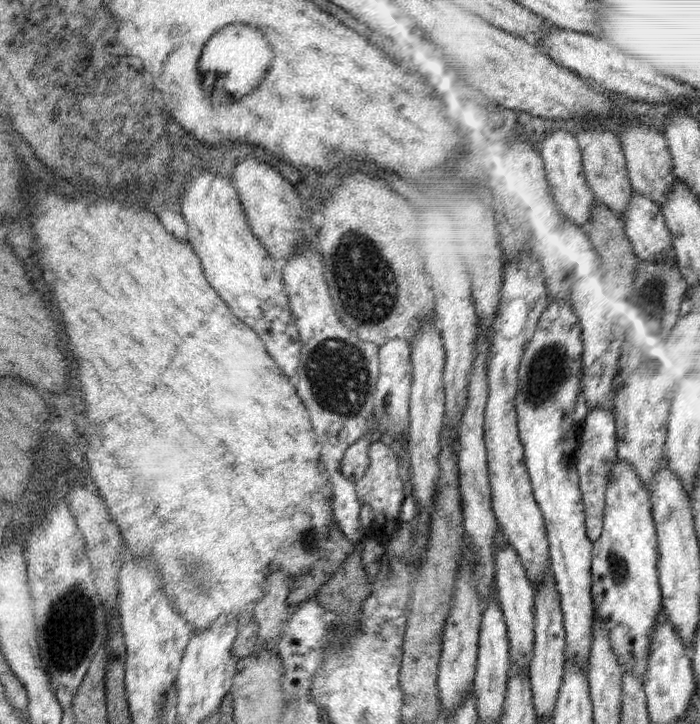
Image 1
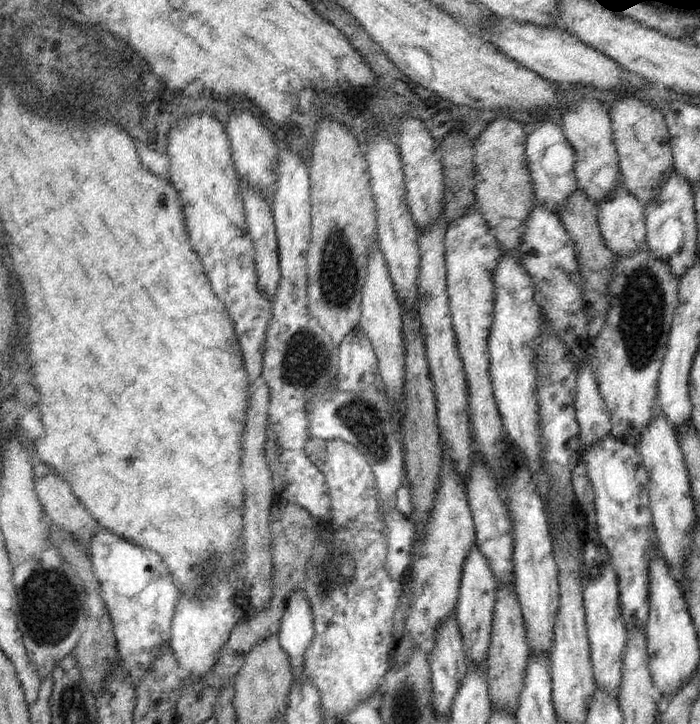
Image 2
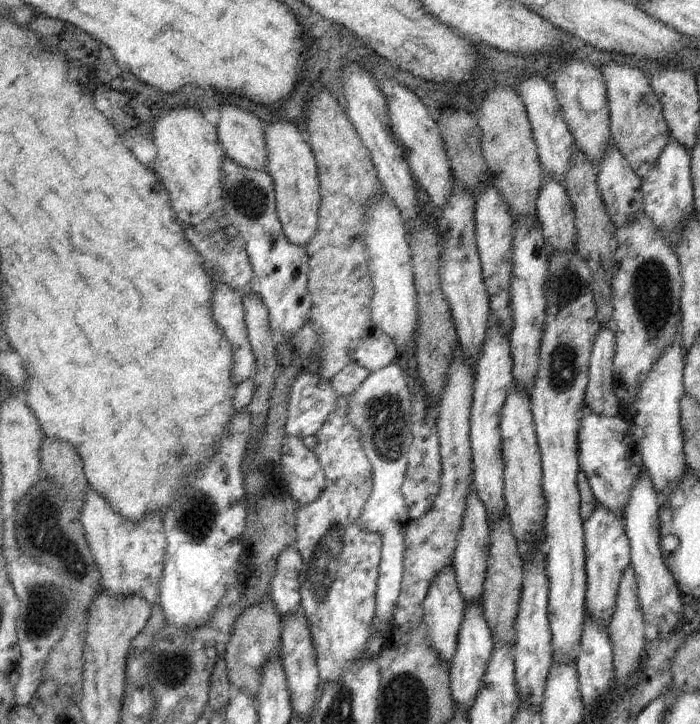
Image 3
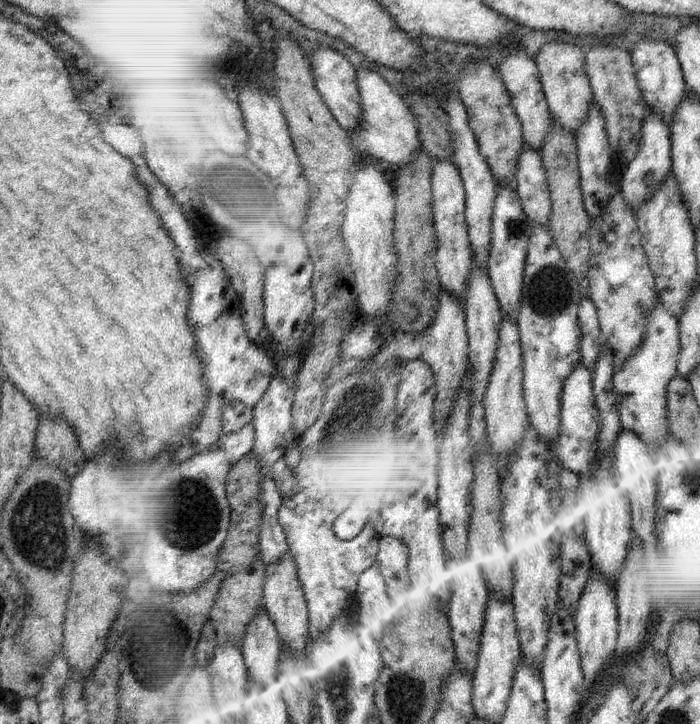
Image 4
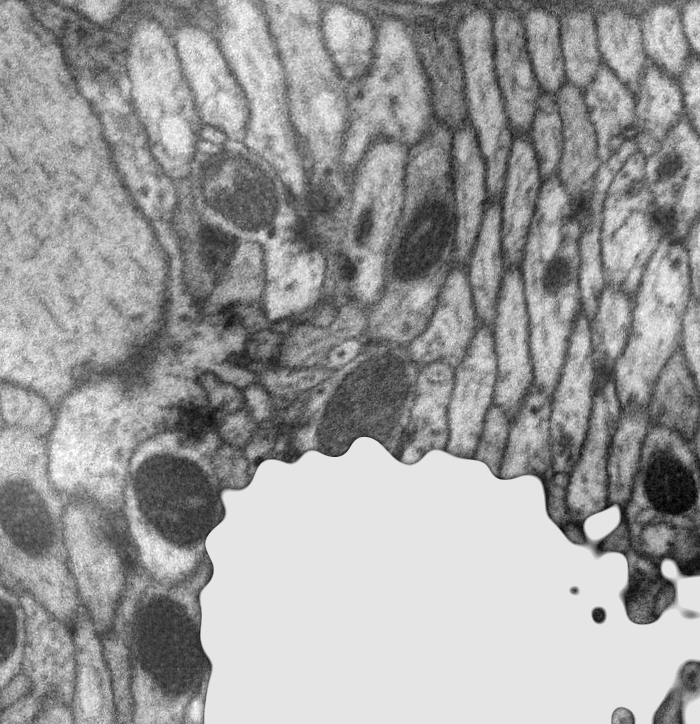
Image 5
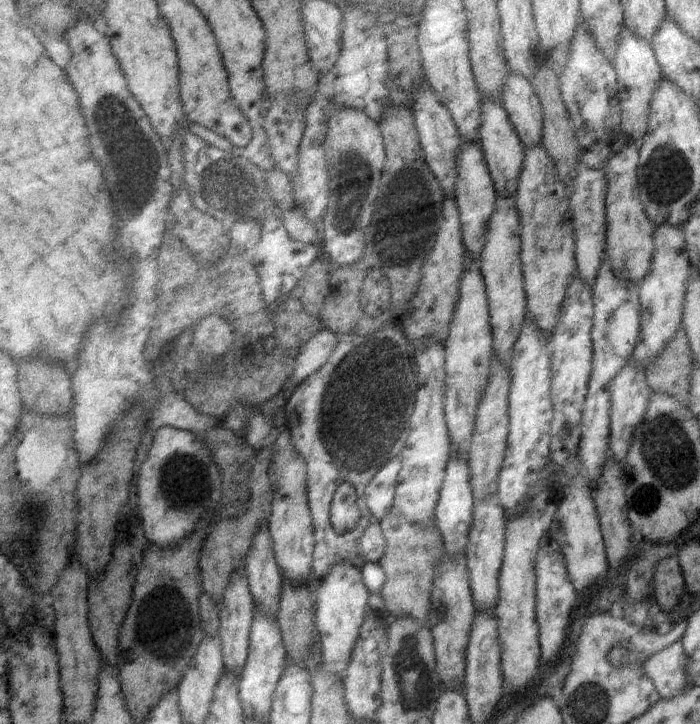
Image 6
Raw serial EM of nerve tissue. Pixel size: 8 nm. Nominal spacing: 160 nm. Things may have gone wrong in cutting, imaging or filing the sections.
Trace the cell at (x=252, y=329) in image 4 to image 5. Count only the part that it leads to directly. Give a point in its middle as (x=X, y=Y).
(x=245, y=284)

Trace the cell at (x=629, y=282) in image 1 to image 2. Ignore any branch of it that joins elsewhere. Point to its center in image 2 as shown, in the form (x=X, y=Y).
(x=581, y=218)

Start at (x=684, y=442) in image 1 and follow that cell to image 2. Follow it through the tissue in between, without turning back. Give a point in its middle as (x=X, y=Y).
(x=692, y=324)

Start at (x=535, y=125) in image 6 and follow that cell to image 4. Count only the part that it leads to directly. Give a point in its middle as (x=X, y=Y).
(x=533, y=187)

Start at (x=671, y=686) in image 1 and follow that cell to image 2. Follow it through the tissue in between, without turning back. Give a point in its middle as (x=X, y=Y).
(x=672, y=647)

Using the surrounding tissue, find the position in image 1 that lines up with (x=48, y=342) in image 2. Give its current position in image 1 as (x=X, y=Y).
(x=67, y=353)

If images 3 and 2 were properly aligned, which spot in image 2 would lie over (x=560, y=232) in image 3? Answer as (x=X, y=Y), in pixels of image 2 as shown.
(x=541, y=227)

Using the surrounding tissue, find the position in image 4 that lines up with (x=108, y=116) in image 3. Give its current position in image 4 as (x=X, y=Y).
(x=98, y=119)

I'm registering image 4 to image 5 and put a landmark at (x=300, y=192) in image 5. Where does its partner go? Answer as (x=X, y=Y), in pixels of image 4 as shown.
(x=288, y=190)

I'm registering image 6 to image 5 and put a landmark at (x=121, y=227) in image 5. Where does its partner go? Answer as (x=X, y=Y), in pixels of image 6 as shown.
(x=126, y=226)

